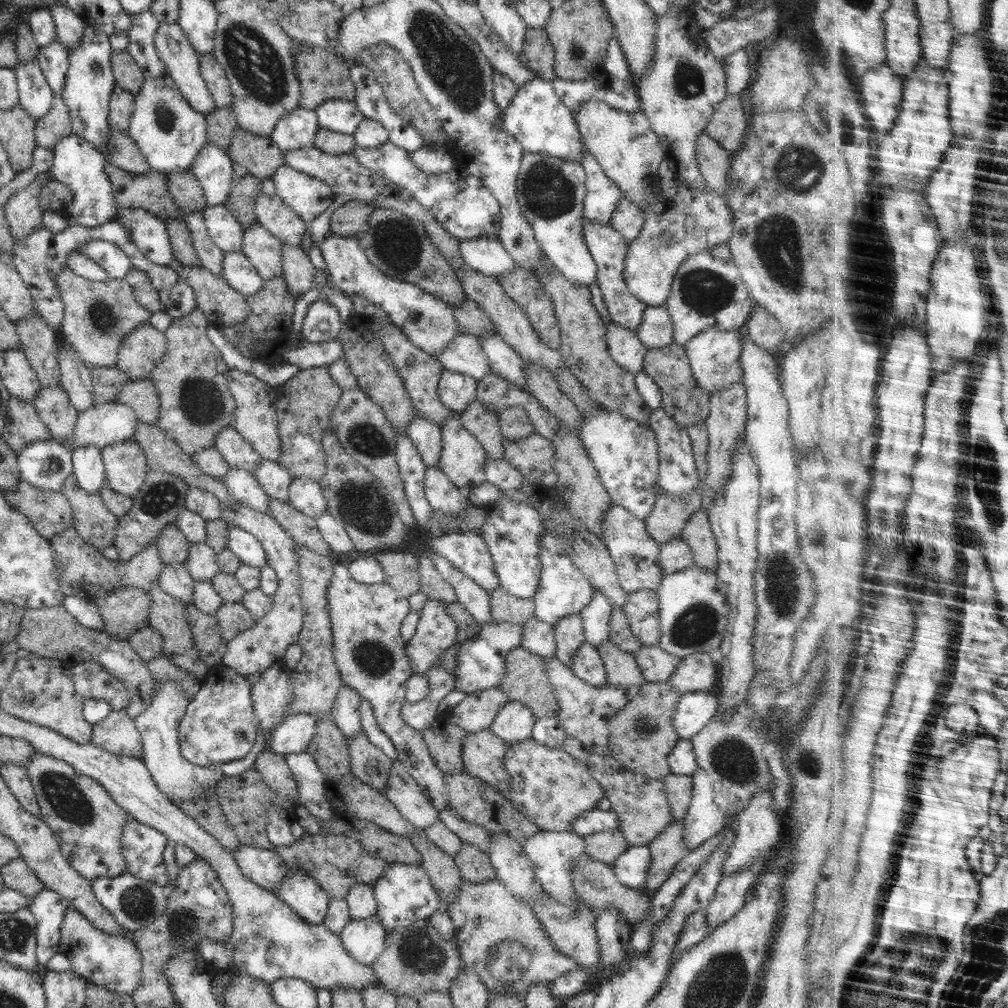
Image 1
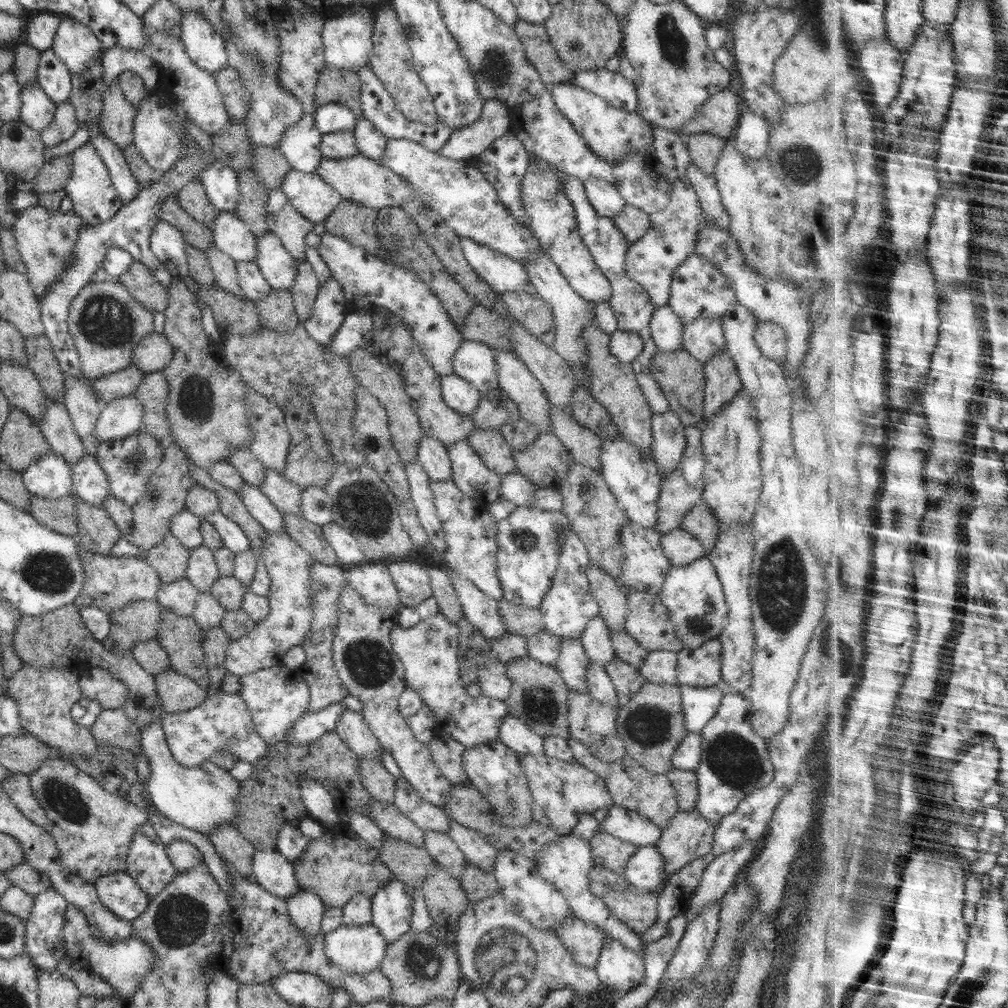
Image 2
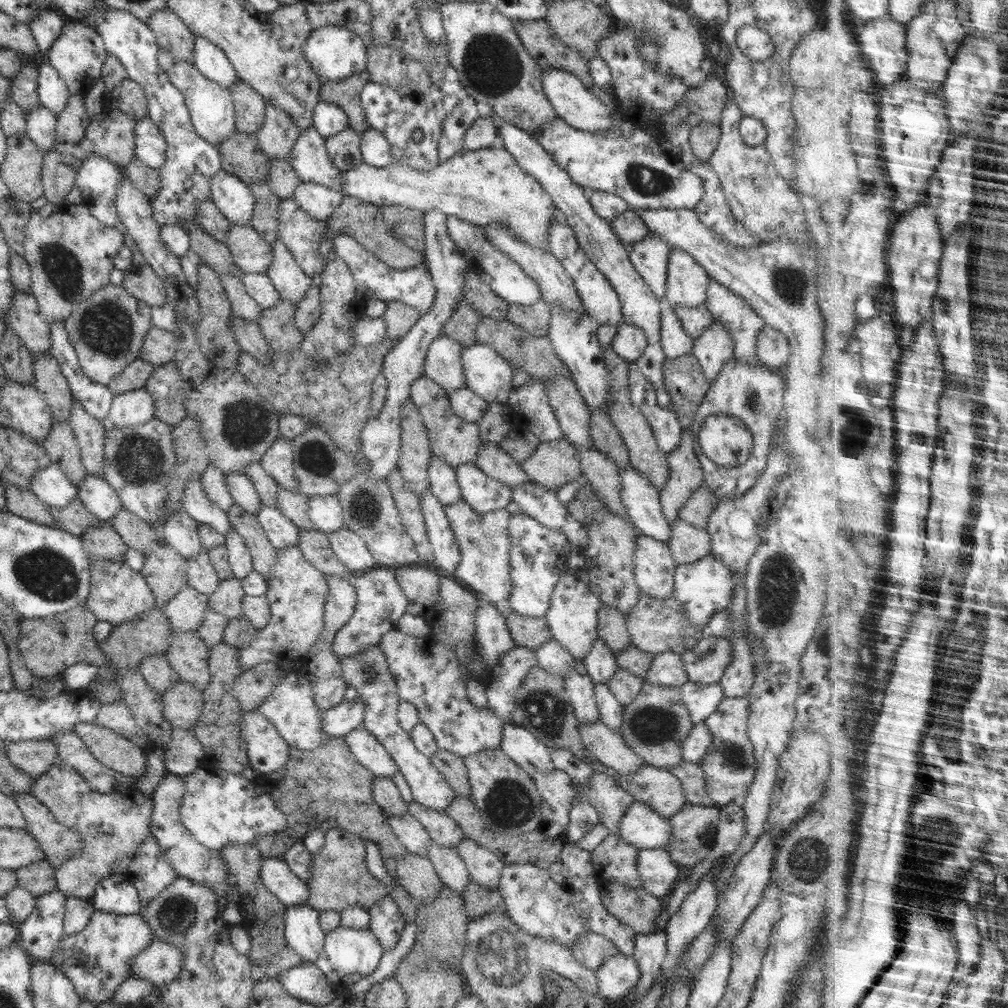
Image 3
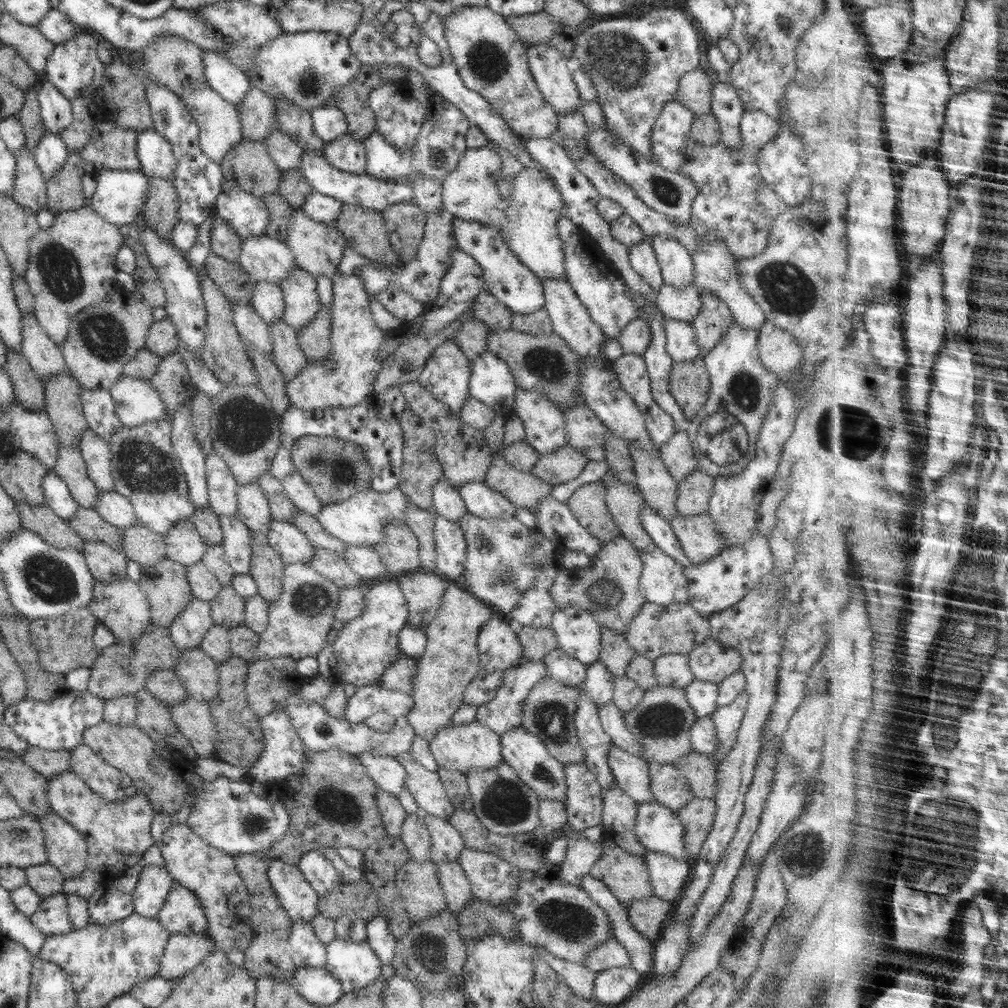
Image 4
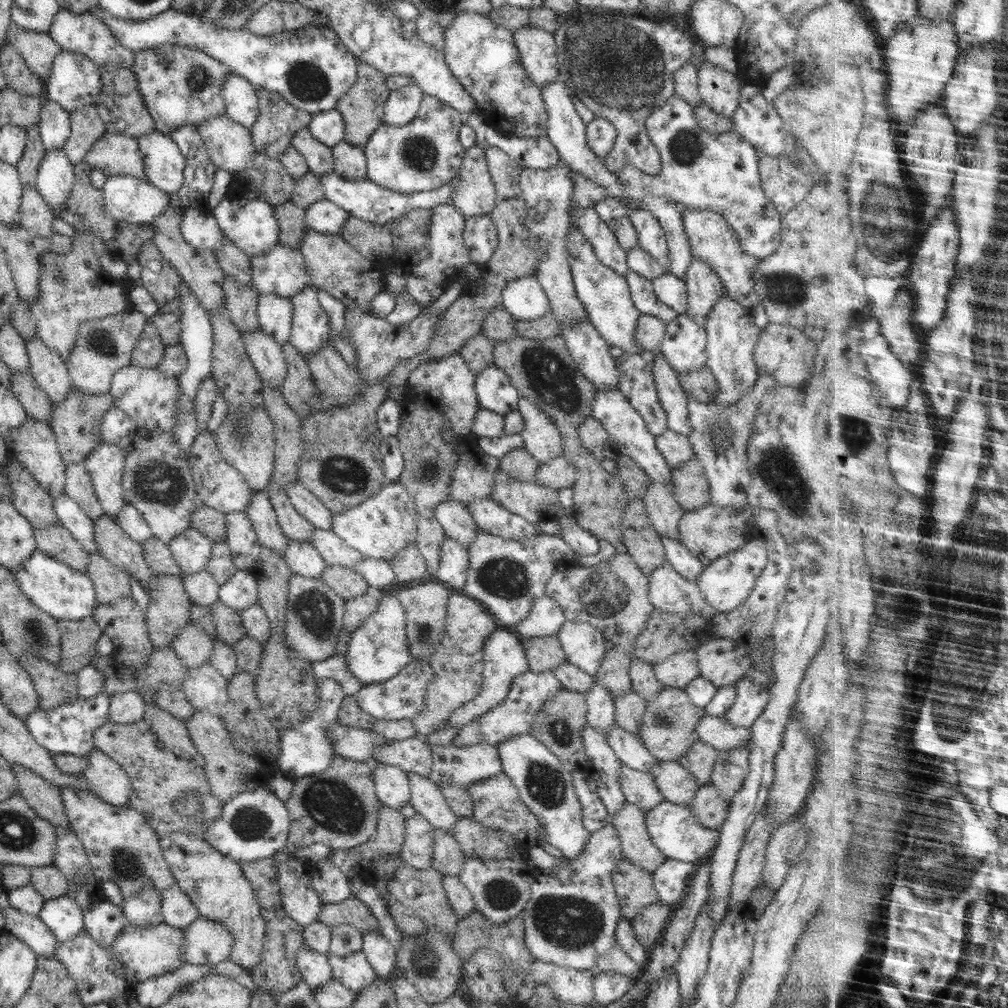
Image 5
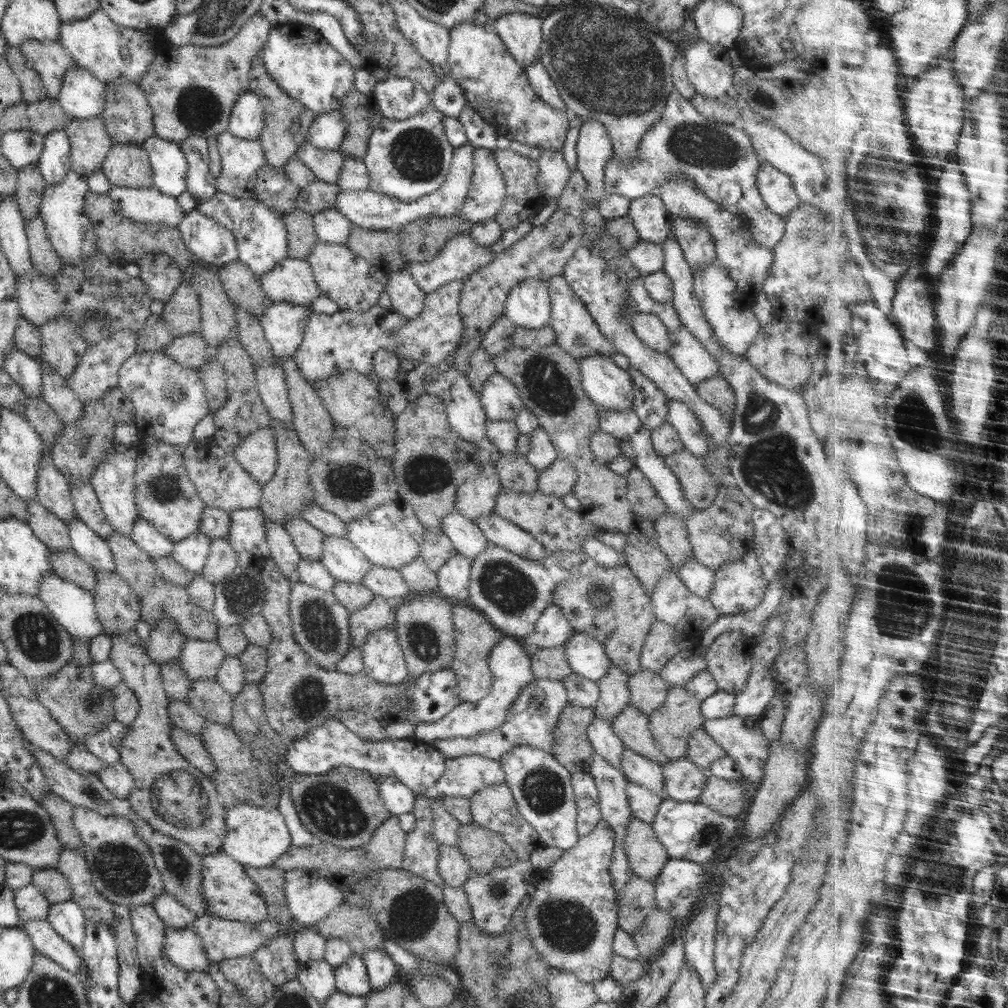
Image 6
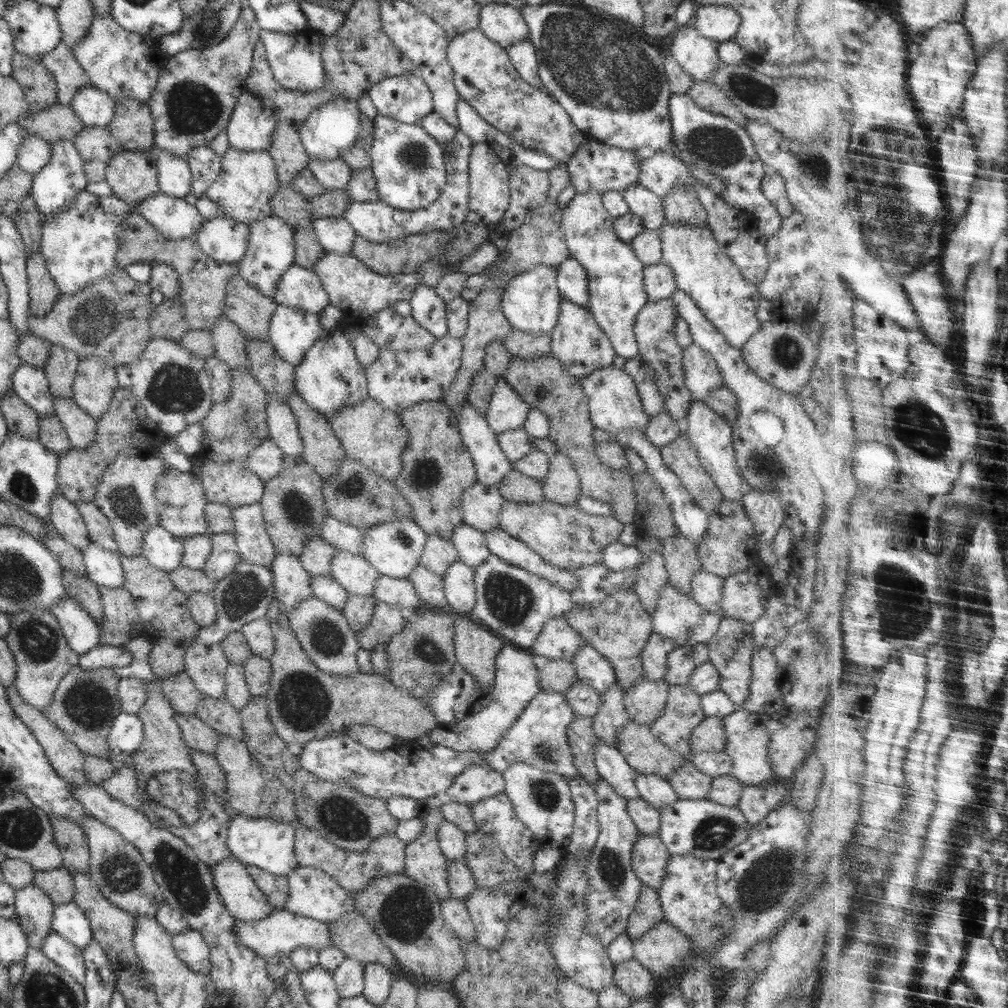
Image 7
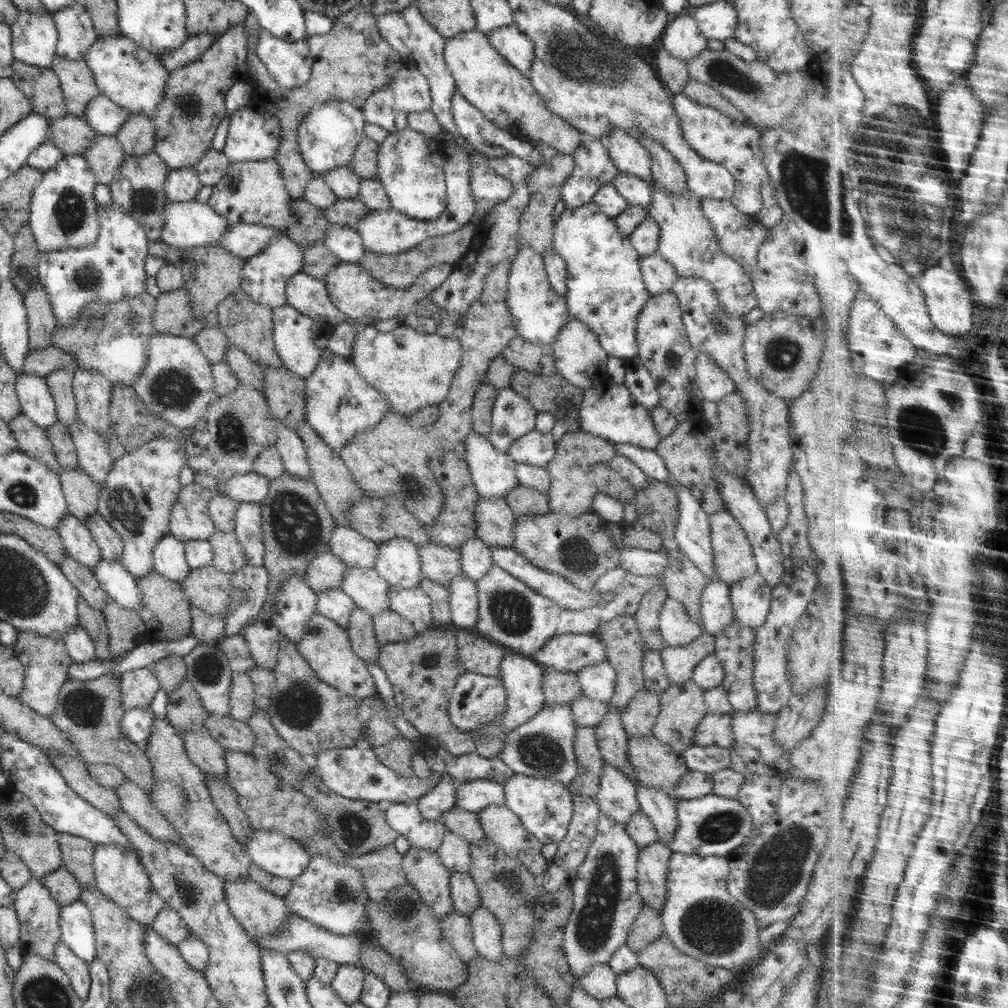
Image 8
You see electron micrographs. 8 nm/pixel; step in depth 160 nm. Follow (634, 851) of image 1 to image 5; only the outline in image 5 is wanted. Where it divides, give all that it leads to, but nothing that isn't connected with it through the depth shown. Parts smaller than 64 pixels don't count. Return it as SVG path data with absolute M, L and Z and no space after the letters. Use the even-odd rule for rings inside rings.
M666 859L654 872L653 885L659 900L675 908L686 897L690 874L696 871L697 864Z

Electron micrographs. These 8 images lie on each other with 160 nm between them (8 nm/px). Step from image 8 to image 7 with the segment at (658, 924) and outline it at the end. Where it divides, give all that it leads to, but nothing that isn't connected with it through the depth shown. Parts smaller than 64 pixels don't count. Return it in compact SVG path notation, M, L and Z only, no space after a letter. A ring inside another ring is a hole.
M642 885L636 906L627 920L625 933L633 941L665 920L657 889Z

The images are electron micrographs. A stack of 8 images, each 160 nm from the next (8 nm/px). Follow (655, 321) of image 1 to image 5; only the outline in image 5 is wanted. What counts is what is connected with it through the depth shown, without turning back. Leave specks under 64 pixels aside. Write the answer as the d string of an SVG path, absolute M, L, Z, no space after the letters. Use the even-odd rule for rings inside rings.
M680 313L665 325L665 336L658 351L677 372L700 370L707 361L707 337L705 328Z

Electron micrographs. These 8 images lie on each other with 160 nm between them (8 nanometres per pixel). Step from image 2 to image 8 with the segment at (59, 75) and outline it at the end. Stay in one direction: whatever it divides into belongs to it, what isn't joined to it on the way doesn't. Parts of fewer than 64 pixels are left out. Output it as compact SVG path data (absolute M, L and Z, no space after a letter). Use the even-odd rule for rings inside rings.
M63 155L54 168L43 173L33 190L28 222L40 253L68 247L82 249L96 243L98 212L92 195L97 183L94 171L82 155Z

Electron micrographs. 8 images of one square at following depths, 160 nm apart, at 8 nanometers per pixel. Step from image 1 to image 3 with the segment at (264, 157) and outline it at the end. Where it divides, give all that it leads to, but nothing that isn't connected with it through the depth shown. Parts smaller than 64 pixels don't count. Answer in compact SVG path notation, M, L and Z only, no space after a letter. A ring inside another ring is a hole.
M276 158L270 160L271 169L266 180L269 189L274 195L282 199L293 199L294 191L301 183L300 177L288 159Z

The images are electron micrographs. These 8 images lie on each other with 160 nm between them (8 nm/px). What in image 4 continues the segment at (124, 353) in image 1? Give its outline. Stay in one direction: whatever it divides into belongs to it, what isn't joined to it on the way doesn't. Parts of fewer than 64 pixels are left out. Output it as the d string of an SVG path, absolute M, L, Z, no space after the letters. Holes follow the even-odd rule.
M164 317L149 326L144 348L156 356L163 357L177 352L178 344L176 327L169 318Z

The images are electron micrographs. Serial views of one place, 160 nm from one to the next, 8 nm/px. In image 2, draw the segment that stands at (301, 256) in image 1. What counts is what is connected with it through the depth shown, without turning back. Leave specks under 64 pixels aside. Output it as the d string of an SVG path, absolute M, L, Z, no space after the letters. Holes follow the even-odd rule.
M306 260L297 262L296 277L290 292L293 296L295 313L302 323L308 320L313 312L319 286L312 266Z

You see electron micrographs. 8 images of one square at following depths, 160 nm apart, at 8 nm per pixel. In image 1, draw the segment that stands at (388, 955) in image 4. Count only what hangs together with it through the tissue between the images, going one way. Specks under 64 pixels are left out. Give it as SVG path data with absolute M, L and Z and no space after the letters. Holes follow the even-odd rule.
M389 863L383 875L372 884L377 902L377 917L387 930L406 928L415 920L426 919L433 912L442 909L441 898L432 886L428 873L420 864Z

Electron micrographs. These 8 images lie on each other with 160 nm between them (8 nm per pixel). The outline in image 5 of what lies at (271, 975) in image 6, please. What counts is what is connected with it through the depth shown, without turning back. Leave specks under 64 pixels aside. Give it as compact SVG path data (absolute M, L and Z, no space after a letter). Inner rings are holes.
M176 831L160 836L159 843L165 861L188 898L194 903L200 917L206 917L226 927L234 937L230 961L252 969L261 963L265 950L266 925L261 915L252 885L243 875L240 865L212 848L202 837Z

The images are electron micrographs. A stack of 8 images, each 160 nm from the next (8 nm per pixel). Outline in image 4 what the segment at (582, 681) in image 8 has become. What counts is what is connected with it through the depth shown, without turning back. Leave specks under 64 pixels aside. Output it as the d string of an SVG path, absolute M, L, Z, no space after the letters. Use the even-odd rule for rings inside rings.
M577 604L557 608L551 627L555 632L558 648L568 656L585 665L599 660L601 628L589 610Z

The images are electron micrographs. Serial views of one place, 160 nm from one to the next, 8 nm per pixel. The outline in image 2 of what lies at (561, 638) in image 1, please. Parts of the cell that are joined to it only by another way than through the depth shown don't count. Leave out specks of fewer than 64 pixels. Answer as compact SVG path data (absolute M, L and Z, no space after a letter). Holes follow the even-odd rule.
M562 638L560 656L554 667L570 691L588 693L586 671L589 663L579 638Z

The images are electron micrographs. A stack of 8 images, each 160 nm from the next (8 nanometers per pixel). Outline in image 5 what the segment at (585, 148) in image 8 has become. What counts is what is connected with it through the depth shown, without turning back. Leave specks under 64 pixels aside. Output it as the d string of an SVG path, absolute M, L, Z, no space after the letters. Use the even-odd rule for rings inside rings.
M676 94L668 97L648 115L645 127L652 144L658 149L661 169L656 175L627 169L617 173L623 193L628 199L637 202L647 192L651 192L654 197L668 197L678 202L681 208L714 212L726 220L744 253L760 261L776 252L781 240L781 214L774 209L761 187L758 151L741 134L734 130L716 134L700 128L692 106Z

